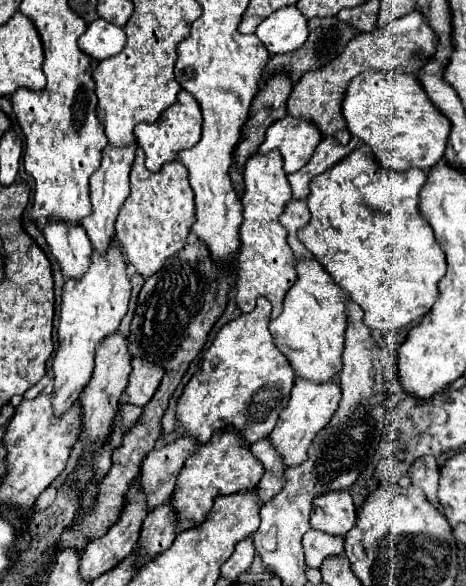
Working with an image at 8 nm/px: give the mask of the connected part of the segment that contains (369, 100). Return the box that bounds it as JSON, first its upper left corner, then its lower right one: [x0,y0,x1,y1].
[342,70,450,172]

